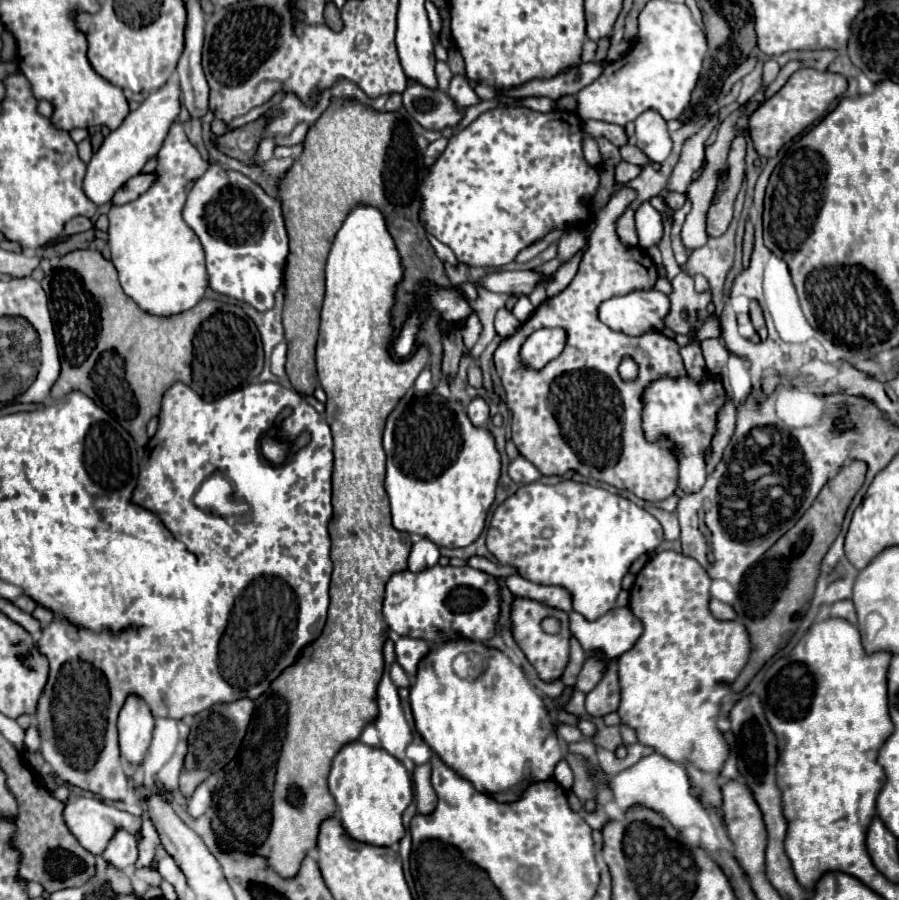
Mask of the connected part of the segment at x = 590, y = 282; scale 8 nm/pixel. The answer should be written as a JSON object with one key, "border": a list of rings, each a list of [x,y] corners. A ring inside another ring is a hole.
{"border":[[[618,189],[608,205],[600,209],[596,217],[596,229],[590,235],[590,245],[582,257],[580,269],[572,283],[552,299],[546,299],[534,315],[520,325],[520,329],[508,337],[500,347],[494,351],[494,365],[502,379],[502,387],[506,389],[508,409],[512,411],[512,441],[518,447],[520,455],[526,457],[532,465],[538,467],[542,475],[564,475],[566,471],[576,471],[584,477],[604,481],[616,489],[626,489],[644,501],[664,501],[674,495],[678,487],[678,465],[674,455],[670,453],[668,441],[648,443],[642,435],[640,425],[640,411],[642,411],[642,391],[644,387],[662,375],[684,375],[684,363],[678,353],[676,341],[646,341],[636,339],[624,333],[616,333],[610,327],[604,327],[598,321],[596,309],[598,305],[612,295],[612,291],[633,291],[636,289],[652,289],[654,281],[658,279],[656,265],[646,251],[640,247],[626,247],[618,241],[614,223],[626,211],[630,201],[636,197],[632,189]],[[542,327],[564,327],[568,331],[568,343],[562,355],[550,361],[542,371],[524,369],[516,361],[516,351],[522,343],[532,335],[536,329]],[[624,357],[632,357],[638,363],[638,377],[632,381],[624,381],[618,373],[618,367]]]}

